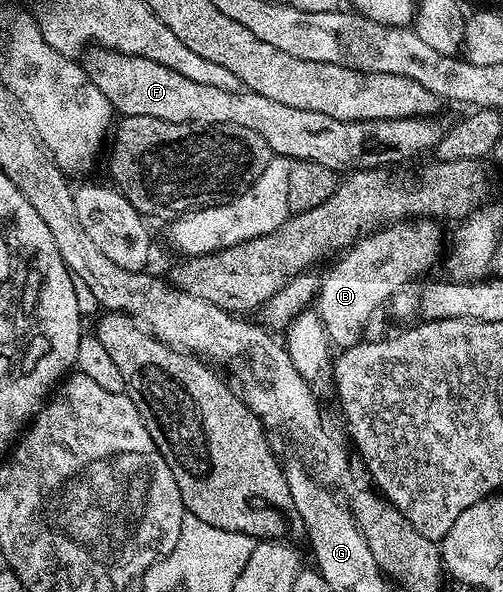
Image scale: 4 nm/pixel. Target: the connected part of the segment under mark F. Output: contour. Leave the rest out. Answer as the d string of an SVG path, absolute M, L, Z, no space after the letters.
M116 52L97 53L101 54L90 53L84 59L85 71L103 92L103 96L107 96L118 115L127 118L151 116L175 124L235 124L239 128L251 128L251 132L259 132L259 136L267 140L274 155L293 162L323 164L323 168L331 168L335 172L396 167L396 162L417 158L428 150L429 153L436 151L442 136L447 133L446 127L441 127L436 122L438 119L433 116L344 122L335 120L335 116L323 116L323 112L290 108L288 104L279 104L279 100L267 100L267 96L259 96L244 88L223 90L211 88L209 84L195 84L187 80L187 76L143 56Z

